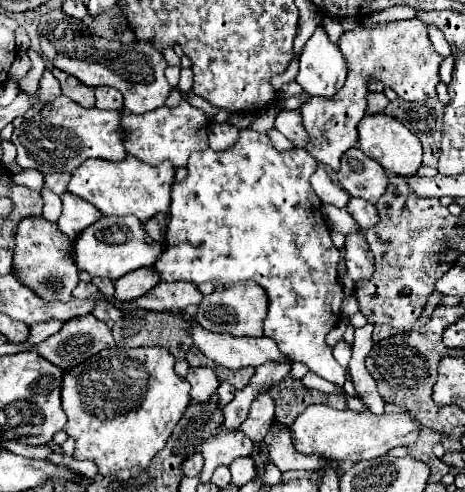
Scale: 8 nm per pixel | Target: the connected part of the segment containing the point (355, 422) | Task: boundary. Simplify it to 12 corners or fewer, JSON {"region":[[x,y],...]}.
{"region":[[309,406],[289,426],[295,450],[371,460],[417,440],[403,414]]}

